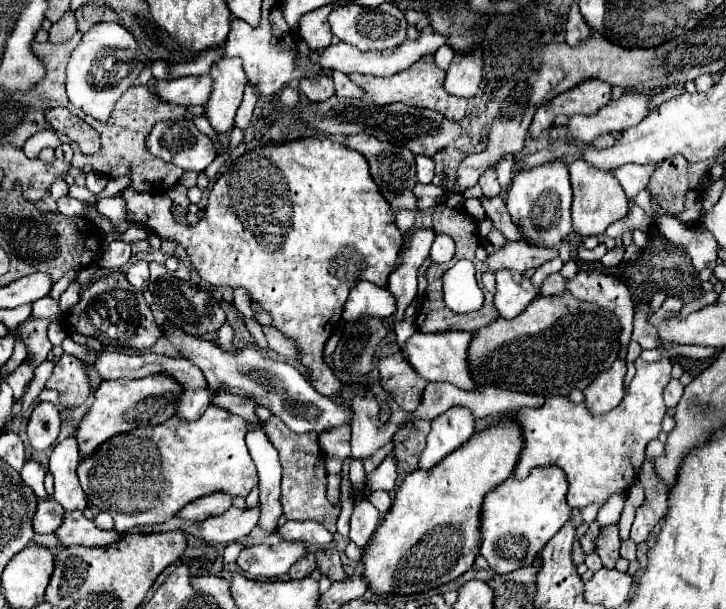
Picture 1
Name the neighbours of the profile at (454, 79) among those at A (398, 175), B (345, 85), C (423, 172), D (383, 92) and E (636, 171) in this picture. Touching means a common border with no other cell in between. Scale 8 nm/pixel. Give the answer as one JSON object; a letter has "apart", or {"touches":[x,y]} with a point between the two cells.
{"A":"apart","B":"apart","C":"apart","D":{"touches":[451,93]},"E":"apart"}

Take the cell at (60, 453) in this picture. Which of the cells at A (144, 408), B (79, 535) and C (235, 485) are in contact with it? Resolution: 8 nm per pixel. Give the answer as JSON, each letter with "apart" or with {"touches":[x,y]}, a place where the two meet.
{"A":{"touches":[77,444]},"B":{"touches":[74,509]},"C":{"touches":[80,484]}}

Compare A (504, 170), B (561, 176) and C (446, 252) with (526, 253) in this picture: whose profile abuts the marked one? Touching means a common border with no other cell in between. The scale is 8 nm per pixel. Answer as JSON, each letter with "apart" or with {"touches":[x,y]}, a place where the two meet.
{"A":"apart","B":{"touches":[538,245]},"C":"apart"}

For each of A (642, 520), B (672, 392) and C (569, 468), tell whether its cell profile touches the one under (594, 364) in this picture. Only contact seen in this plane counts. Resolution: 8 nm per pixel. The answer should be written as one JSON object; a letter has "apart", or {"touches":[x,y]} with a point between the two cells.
{"A":"apart","B":"apart","C":{"touches":[556,395]}}

